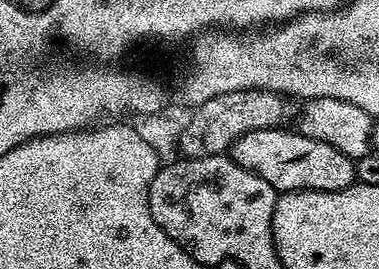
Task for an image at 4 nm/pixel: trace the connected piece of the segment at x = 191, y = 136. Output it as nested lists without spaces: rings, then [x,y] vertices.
[[[243,89],[235,93],[223,93],[200,104],[191,114],[190,121],[180,139],[180,154],[187,159],[202,159],[205,155],[224,155],[243,133],[255,129],[281,127],[289,115],[286,96],[275,91]]]

